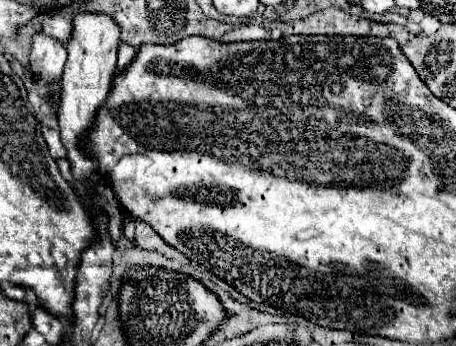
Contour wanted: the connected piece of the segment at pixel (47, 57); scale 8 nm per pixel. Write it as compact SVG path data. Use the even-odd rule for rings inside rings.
M45 33L33 37L31 71L35 73L35 77L43 79L49 85L57 85L65 61L67 61L67 49L63 43L51 39Z

